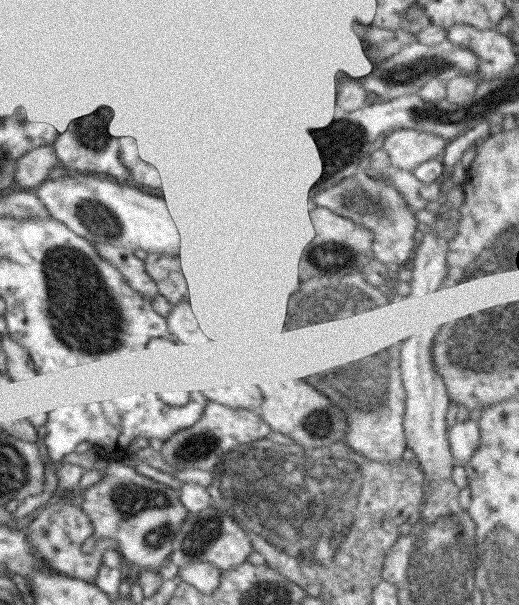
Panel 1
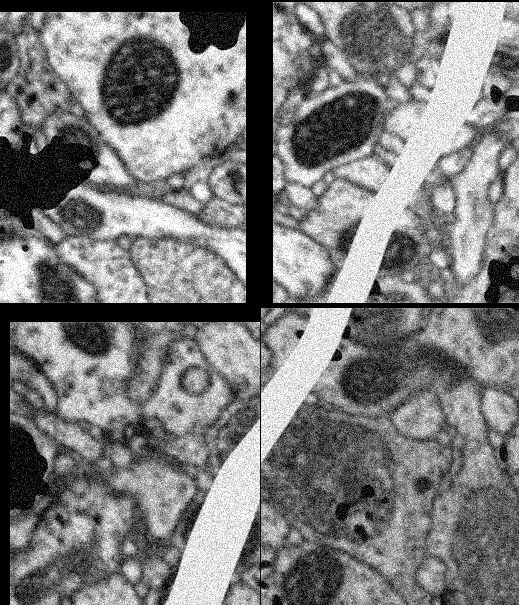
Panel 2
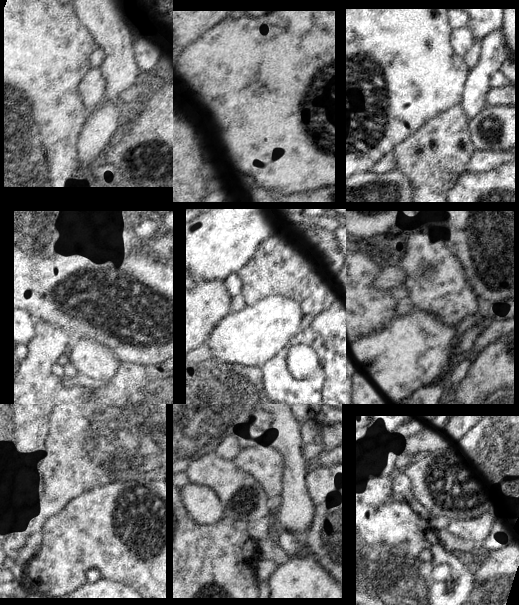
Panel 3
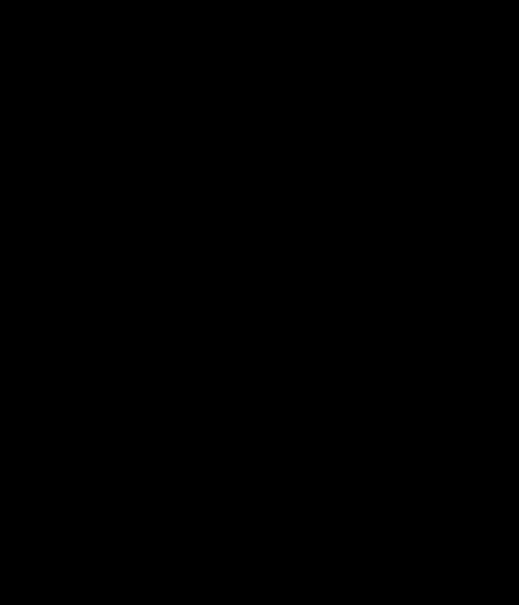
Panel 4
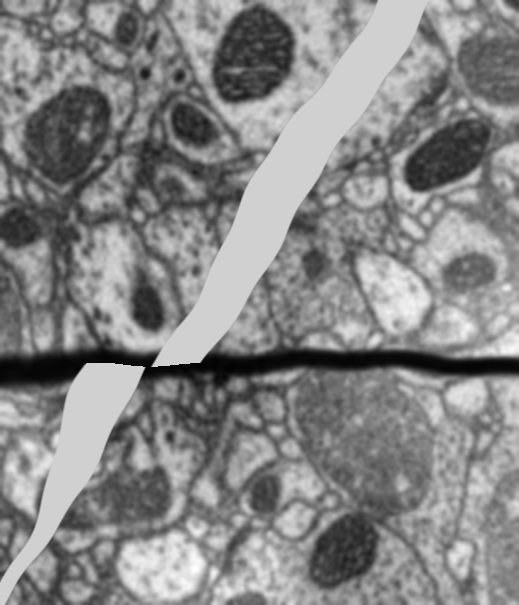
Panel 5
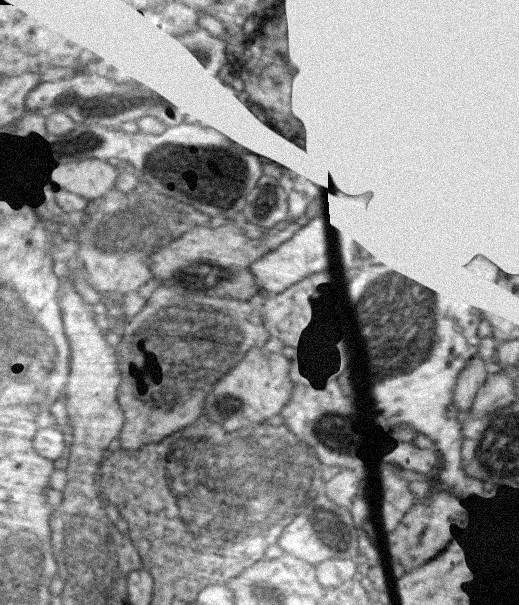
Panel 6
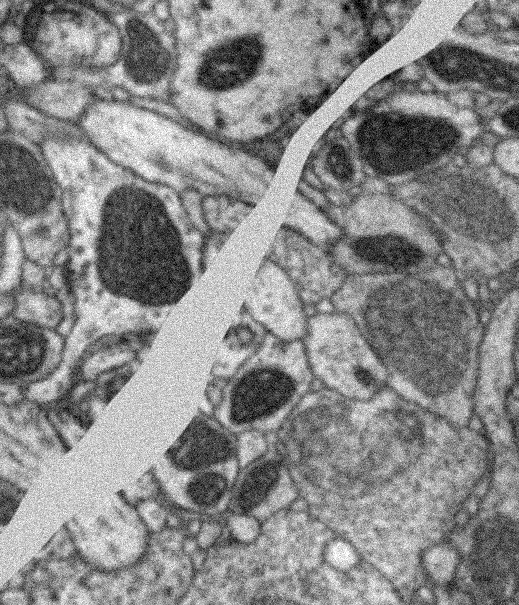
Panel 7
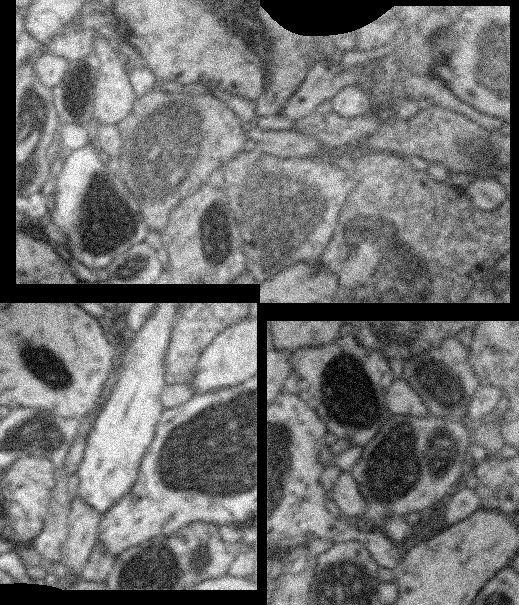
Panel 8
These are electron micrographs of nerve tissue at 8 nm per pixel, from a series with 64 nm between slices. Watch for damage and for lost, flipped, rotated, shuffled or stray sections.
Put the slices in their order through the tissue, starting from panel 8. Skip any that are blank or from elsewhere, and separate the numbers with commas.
8, 7, 6, 1, 2, 5, 3

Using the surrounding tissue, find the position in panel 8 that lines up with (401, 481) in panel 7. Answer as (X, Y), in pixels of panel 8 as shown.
(417, 232)

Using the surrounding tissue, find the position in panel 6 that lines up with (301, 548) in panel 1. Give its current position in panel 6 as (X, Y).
(225, 540)

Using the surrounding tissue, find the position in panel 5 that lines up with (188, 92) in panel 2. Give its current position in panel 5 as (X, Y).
(293, 75)

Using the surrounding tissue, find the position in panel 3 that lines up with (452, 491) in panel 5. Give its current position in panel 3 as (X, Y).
(59, 429)

